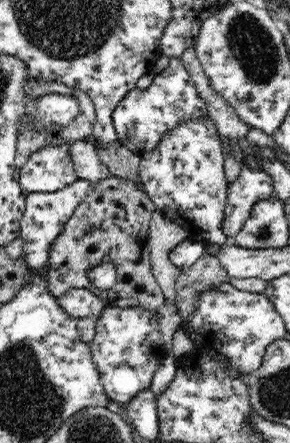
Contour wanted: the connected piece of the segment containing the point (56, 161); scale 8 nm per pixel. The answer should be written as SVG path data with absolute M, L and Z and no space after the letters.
M47 144L31 154L19 169L20 187L25 196L31 192L57 192L80 179L69 154L70 144Z

